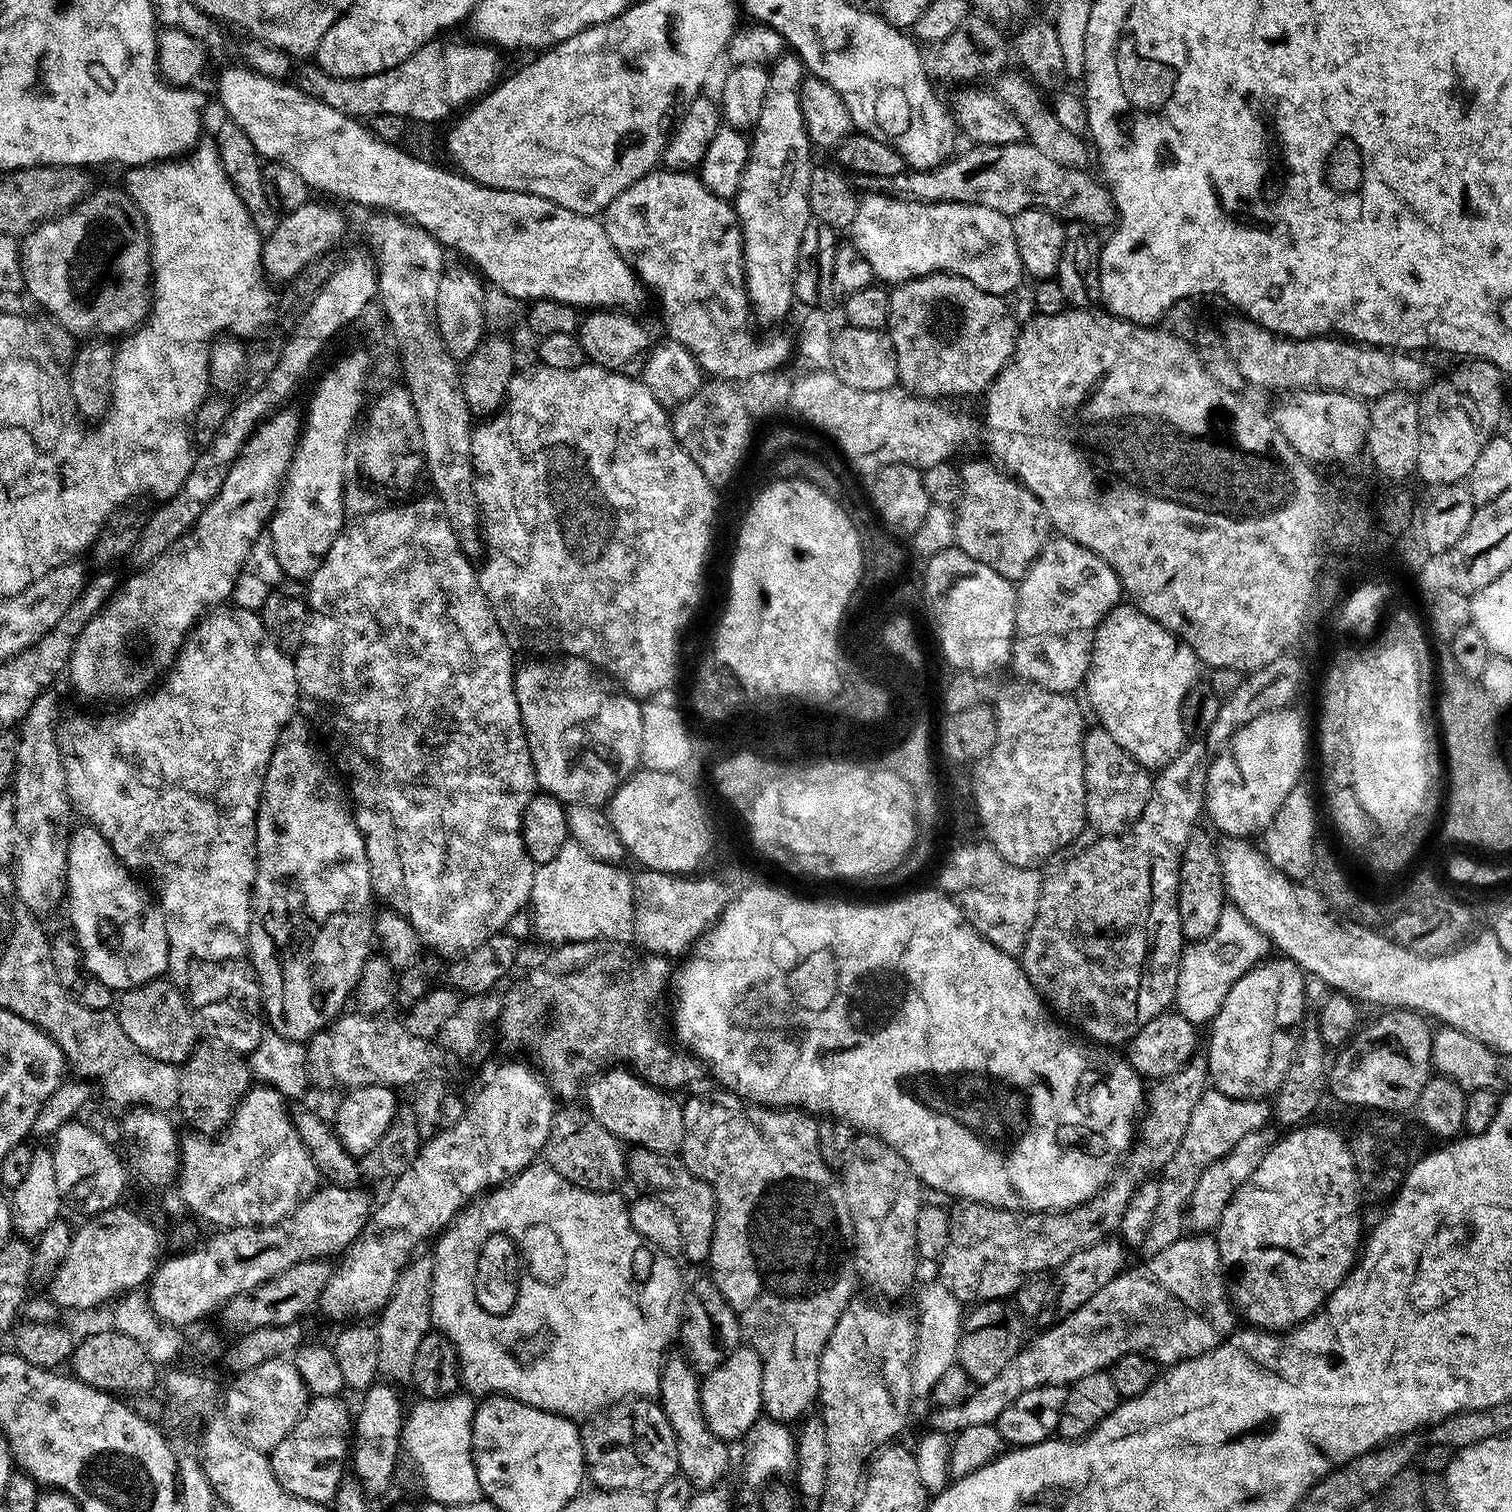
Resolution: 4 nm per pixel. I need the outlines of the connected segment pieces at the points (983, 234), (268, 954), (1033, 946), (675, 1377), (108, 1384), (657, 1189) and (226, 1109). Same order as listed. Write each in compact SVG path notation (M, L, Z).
M875 190L867 195L866 255L877 281L895 286L906 280L915 280L917 276L949 272L951 276L961 276L974 282L978 290L1004 298L1007 292L1019 286L1020 279L1025 279L1018 246L1014 242L1012 222L1007 215L1004 217L1003 211L954 202L925 204L922 200Z
M293 718L284 727L274 746L274 754L270 758L270 766L266 770L266 778L262 786L260 805L256 811L256 881L252 887L252 921L248 931L248 952L250 953L250 963L256 970L256 978L260 981L263 1015L266 1017L271 1031L285 1036L288 1040L301 1042L307 1041L320 1029L328 1027L345 1011L344 1003L347 1000L349 1003L350 997L355 993L358 974L362 974L362 966L374 948L374 907L372 908L374 893L364 836L356 825L356 817L350 807L349 797L343 791L339 792L342 784L337 773L330 767L321 745L318 740L318 745L316 745L315 739L317 740L314 729L307 720Z
M1208 758L1184 759L1172 760L1153 775L1150 798L1139 822L1120 836L1096 838L1082 854L1070 858L1045 879L1037 917L1018 955L1026 978L1049 1009L1073 1029L1081 1028L1089 1041L1097 1040L1100 1046L1127 1045L1150 1018L1169 1011L1176 998L1180 960L1186 947L1176 914L1180 856L1194 831L1192 823L1205 811L1204 795L1212 765Z
M683 1355L665 1359L660 1373L660 1390L658 1403L663 1408L666 1418L676 1435L678 1442L679 1475L685 1476L693 1485L693 1489L715 1488L728 1472L728 1463L732 1456L728 1453L729 1445L714 1435L710 1426L706 1426L706 1418L700 1405L700 1380Z
M115 1330L92 1332L84 1340L79 1339L70 1359L71 1366L76 1379L119 1396L150 1391L156 1384L159 1371L156 1361L146 1354L140 1342Z
M636 1146L627 1153L627 1158L628 1176L641 1188L639 1191L653 1196L674 1214L674 1222L678 1222L678 1231L682 1233L683 1255L692 1260L707 1261L716 1225L714 1190L702 1178L690 1174L683 1160L675 1155Z
M215 1042L197 1043L195 1050L184 1059L179 1072L180 1093L176 1100L180 1103L180 1112L185 1122L189 1124L187 1127L201 1136L213 1138L227 1128L236 1113L236 1107L254 1084L247 1059L241 1053L221 1048Z

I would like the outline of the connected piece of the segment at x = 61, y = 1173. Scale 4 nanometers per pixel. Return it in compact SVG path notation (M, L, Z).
M80 1123L63 1124L51 1141L50 1151L54 1158L54 1175L61 1201L91 1218L110 1211L123 1201L120 1199L124 1196L130 1172L121 1153L113 1145L102 1142L102 1138L98 1138L87 1123Z

